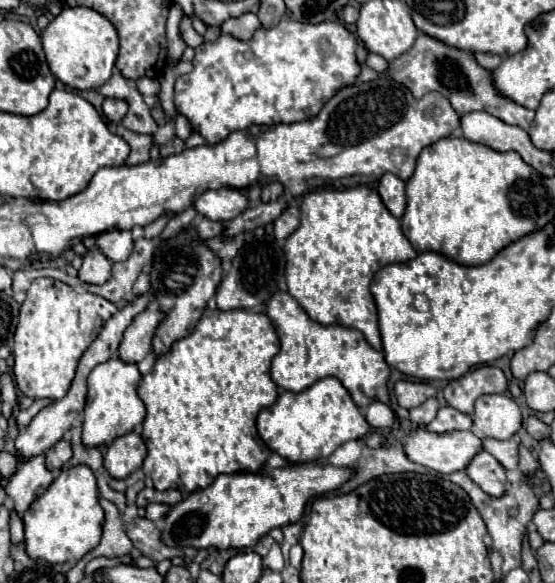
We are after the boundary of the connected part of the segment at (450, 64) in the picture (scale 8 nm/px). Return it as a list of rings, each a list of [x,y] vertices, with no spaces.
[[[423,32],[419,34],[417,42],[413,44],[413,48],[409,52],[405,52],[399,58],[391,60],[389,72],[377,74],[375,70],[363,66],[359,76],[357,76],[357,82],[369,82],[369,80],[375,80],[377,76],[385,76],[385,78],[391,78],[391,80],[397,80],[397,82],[405,84],[413,92],[415,98],[421,98],[423,94],[437,90],[437,92],[441,92],[443,96],[447,96],[451,100],[453,108],[459,114],[483,110],[483,112],[489,112],[491,116],[503,120],[505,124],[519,126],[523,130],[529,130],[529,126],[531,126],[531,122],[535,118],[535,110],[523,108],[523,106],[515,104],[513,100],[501,96],[497,92],[497,88],[491,84],[489,72],[483,70],[469,52],[449,48],[447,44],[441,44],[439,40],[433,40],[431,36],[425,36]]]

